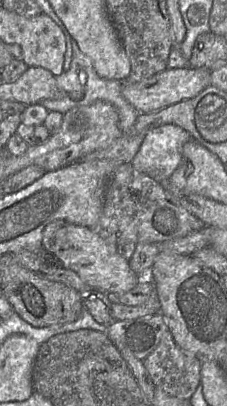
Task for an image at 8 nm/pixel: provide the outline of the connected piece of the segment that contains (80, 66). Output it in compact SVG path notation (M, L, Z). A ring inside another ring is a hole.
M74 39L72 40L72 46L73 59L70 69L55 77L59 89L57 98L44 100L40 104L42 104L48 111L65 114L75 107L90 105L96 101L105 101L112 104L117 110L119 115L119 126L122 133L130 132L139 113L123 97L123 81L100 78L93 67L92 60L80 50Z

